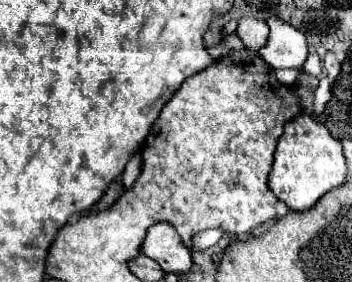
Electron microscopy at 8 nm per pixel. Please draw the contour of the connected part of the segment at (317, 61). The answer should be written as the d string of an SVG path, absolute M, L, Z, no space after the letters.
M309 53L307 62L303 66L303 72L311 74L312 76L319 76L321 74L321 59L316 53Z

